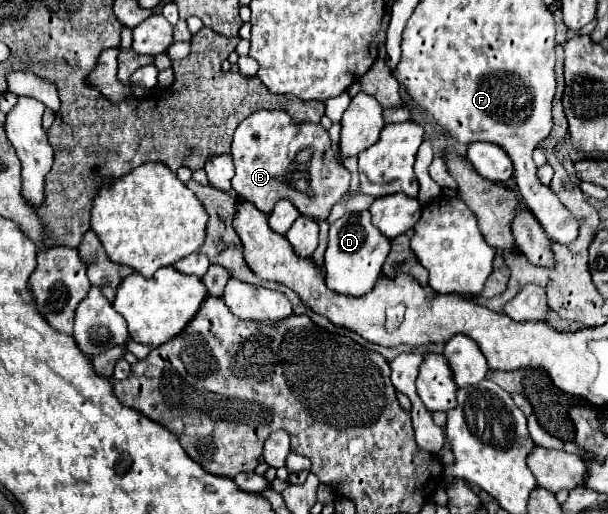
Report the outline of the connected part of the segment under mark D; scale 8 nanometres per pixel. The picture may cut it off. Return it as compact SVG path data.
M369 211L345 213L329 229L329 247L325 251L325 285L343 295L361 297L371 291L381 277L381 267L389 255L391 241L371 223Z

